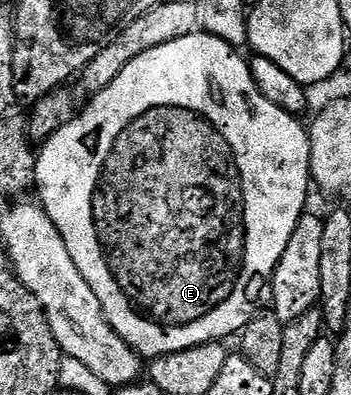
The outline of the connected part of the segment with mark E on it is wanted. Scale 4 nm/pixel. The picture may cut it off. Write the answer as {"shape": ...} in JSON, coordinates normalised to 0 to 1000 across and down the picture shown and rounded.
{"shape":[[[570,78],[533,89],[521,104],[490,104],[487,109],[464,109],[459,124],[433,124],[419,129],[410,144],[387,144],[373,149],[373,159],[362,170],[350,170],[350,180],[333,192],[316,213],[293,230],[282,230],[262,248],[265,256],[231,289],[211,294],[185,309],[185,316],[168,332],[157,332],[140,347],[137,357],[114,370],[105,387],[105,453],[100,461],[103,486],[117,486],[111,516],[128,532],[157,565],[157,575],[168,585],[168,595],[179,595],[179,615],[191,615],[191,635],[202,646],[202,656],[214,656],[214,676],[225,676],[225,686],[236,696],[236,706],[248,706],[248,716],[259,727],[259,737],[271,737],[271,747],[282,757],[282,767],[299,790],[299,805],[311,810],[311,825],[322,830],[342,853],[376,878],[376,884],[399,894],[405,906],[433,909],[462,904],[479,894],[507,894],[510,889],[533,889],[544,878],[567,878],[587,873],[604,863],[621,868],[638,866],[638,853],[684,846],[698,820],[735,792],[758,780],[761,767],[778,759],[778,689],[795,666],[795,656],[806,646],[806,633],[818,628],[818,605],[829,605],[829,585],[840,585],[840,565],[852,565],[858,542],[872,537],[875,519],[869,506],[880,499],[880,478],[886,481],[886,441],[880,433],[880,339],[872,319],[855,316],[849,299],[832,286],[806,281],[795,271],[783,271],[761,256],[721,256],[721,218],[726,210],[709,190],[707,162],[684,154],[681,147],[664,144],[667,127],[644,119],[630,104],[615,104],[598,84],[575,84]]]}

